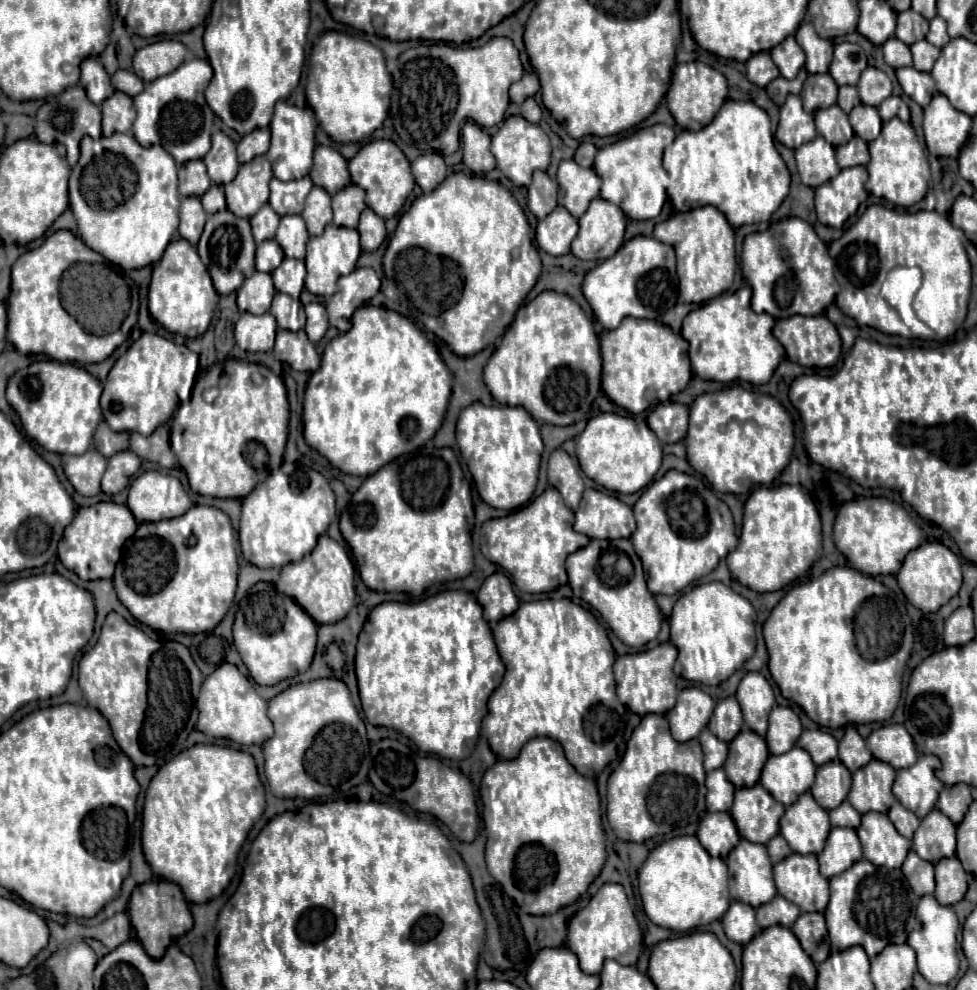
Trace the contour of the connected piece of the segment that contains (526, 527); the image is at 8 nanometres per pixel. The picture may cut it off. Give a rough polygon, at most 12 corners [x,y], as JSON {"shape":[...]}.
{"shape":[[556,488],[484,522],[480,550],[518,590],[568,583],[590,542]]}

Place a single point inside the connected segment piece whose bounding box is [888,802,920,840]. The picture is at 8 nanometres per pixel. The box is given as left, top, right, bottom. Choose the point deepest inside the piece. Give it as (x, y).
(904, 821)

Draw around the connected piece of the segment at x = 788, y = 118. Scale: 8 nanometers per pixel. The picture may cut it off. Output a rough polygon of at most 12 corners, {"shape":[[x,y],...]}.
{"shape":[[800,96],[780,108],[776,140],[796,150],[816,136]]}

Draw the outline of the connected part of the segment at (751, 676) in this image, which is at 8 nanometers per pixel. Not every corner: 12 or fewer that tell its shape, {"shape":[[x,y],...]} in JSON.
{"shape":[[748,672],[738,686],[744,722],[760,736],[774,706],[770,682]]}

